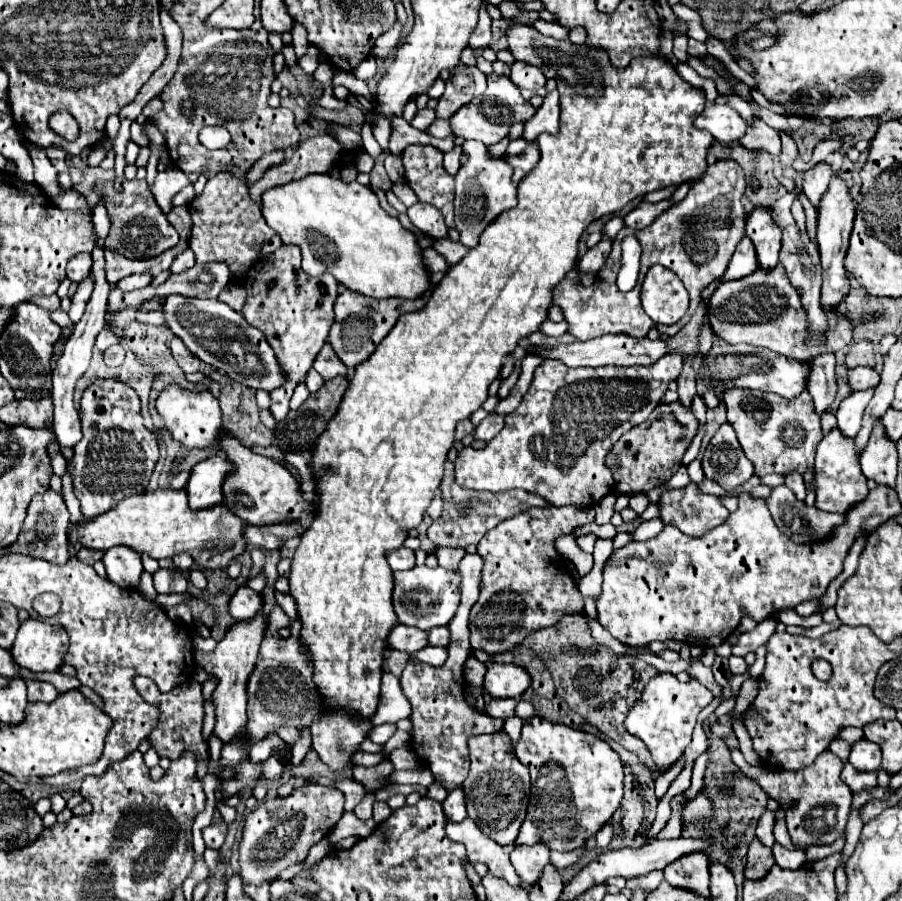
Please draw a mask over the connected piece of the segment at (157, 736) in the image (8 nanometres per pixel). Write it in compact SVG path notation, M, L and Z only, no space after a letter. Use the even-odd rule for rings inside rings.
M136 676L134 678L134 686L140 692L140 696L150 702L150 704L158 704L160 706L160 720L158 726L152 730L150 734L150 742L156 748L156 752L160 756L166 756L170 760L180 758L186 752L192 752L196 758L196 764L212 764L210 758L210 750L208 750L208 742L202 736L202 722L204 722L204 696L202 696L202 686L196 680L190 680L186 684L180 684L170 692L162 694L158 690L158 686L146 678L146 676ZM204 746L204 752L200 752L198 748Z

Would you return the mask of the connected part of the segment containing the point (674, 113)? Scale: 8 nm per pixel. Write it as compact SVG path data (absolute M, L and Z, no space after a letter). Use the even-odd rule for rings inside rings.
M512 24L508 28L508 32L506 32L506 40L508 40L510 52L514 54L516 60L524 60L524 62L528 62L532 66L538 66L546 78L558 78L558 92L560 92L560 132L554 134L554 136L552 134L540 134L538 136L540 162L538 162L538 166L534 170L530 170L530 174L526 174L526 178L520 180L520 184L518 184L518 204L514 208L498 214L498 218L494 218L490 222L490 226L482 232L478 244L472 250L468 250L468 254L458 264L454 264L444 274L444 278L434 286L434 290L432 290L426 306L420 312L404 314L402 318L398 318L396 326L378 344L378 348L374 350L374 354L366 362L362 362L362 366L360 364L356 366L354 378L350 380L350 386L348 386L348 390L346 390L346 394L342 398L342 404L338 406L338 412L334 414L334 418L328 422L326 430L316 438L314 446L310 448L312 458L310 458L308 466L310 466L310 472L314 476L318 504L316 504L316 512L314 512L312 524L300 536L300 544L298 544L294 560L292 560L292 574L290 574L288 580L290 580L290 594L296 600L298 616L302 620L302 632L300 634L302 634L302 640L310 646L310 656L312 656L312 662L314 662L314 682L316 682L320 694L326 698L326 704L330 706L330 714L326 714L326 718L322 718L322 722L318 722L316 726L310 726L310 730L312 730L312 748L318 752L318 756L332 770L342 770L344 766L350 766L350 756L358 750L358 744L370 732L370 724L366 722L366 718L370 718L370 714L374 714L374 710L378 706L382 662L384 662L382 652L386 648L386 634L388 634L390 626L398 624L398 620L394 618L392 602L390 602L390 594L392 594L392 568L388 566L384 554L390 548L400 548L402 542L408 538L408 530L416 528L422 522L424 510L428 508L430 500L434 498L434 492L438 490L438 486L442 482L444 460L446 460L448 450L454 444L456 424L462 422L462 420L466 420L466 418L470 418L470 414L484 404L484 400L488 398L490 384L500 374L504 356L516 348L516 344L518 344L520 338L536 332L540 328L540 324L548 318L548 308L552 306L552 292L554 292L554 288L576 266L576 260L578 260L578 242L580 242L580 236L584 234L584 230L594 220L598 220L602 216L608 216L608 214L614 214L614 212L620 212L630 200L634 200L638 196L644 196L644 194L654 192L654 190L670 188L670 186L692 184L692 182L700 180L706 174L706 168L708 168L706 154L708 154L708 148L710 148L710 144L712 144L714 138L710 136L710 132L694 128L694 116L704 110L704 94L702 94L702 90L690 86L688 82L684 82L678 76L678 72L674 70L674 66L670 62L666 62L662 56L658 56L658 58L634 58L634 62L630 62L630 66L626 70L614 70L610 66L610 60L606 58L604 50L590 50L590 46L584 46L584 44L576 46L576 44L572 44L568 40L566 42L558 42L558 46L556 46L556 42L552 42L550 38L544 38L532 26L526 26L526 24ZM354 710L362 714L364 724L358 724L352 718Z

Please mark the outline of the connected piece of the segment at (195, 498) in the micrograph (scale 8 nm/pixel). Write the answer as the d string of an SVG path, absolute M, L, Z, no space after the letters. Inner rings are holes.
M222 456L206 458L192 468L186 486L188 506L192 510L206 510L222 504L222 478L226 478L226 470L230 470L230 466L226 466Z

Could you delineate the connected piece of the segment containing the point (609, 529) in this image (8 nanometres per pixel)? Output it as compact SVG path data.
M588 524L588 526L582 526L582 528L578 528L578 536L580 534L588 534L588 532L594 532L596 536L600 536L600 538L614 538L616 536L616 528L612 526L612 524L604 524L604 526L598 526L598 524Z

